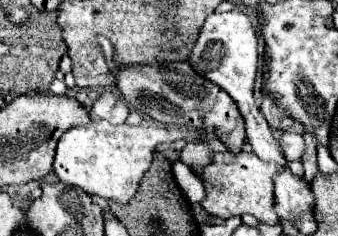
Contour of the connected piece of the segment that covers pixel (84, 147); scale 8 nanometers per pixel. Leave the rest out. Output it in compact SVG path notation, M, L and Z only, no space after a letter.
M92 119L90 125L70 127L60 139L56 147L54 173L68 185L78 185L90 195L100 195L104 199L112 199L118 203L128 203L142 179L148 171L152 153L160 143L172 143L178 139L196 141L206 139L208 133L200 133L196 129L186 127L146 127L146 125L112 125L104 119Z

